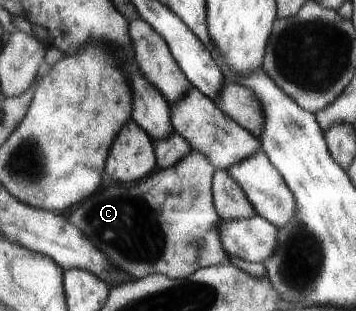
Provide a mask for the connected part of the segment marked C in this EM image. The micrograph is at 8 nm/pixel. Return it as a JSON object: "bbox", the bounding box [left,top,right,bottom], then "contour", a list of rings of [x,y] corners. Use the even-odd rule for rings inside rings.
{"bbox":[68,149,229,280],"contour":[[[194,149],[191,156],[183,159],[176,167],[158,169],[141,185],[112,185],[96,192],[69,212],[68,218],[77,228],[83,229],[96,247],[107,253],[118,268],[131,274],[134,279],[139,280],[152,274],[166,274],[174,279],[187,278],[200,268],[217,266],[229,260],[220,239],[222,218],[214,204],[215,172],[215,165],[212,165],[204,152]]]}

